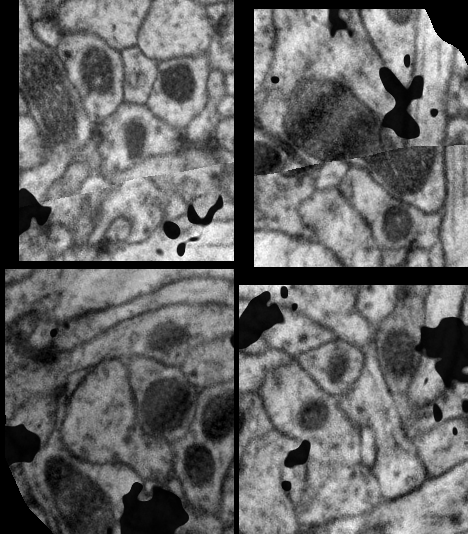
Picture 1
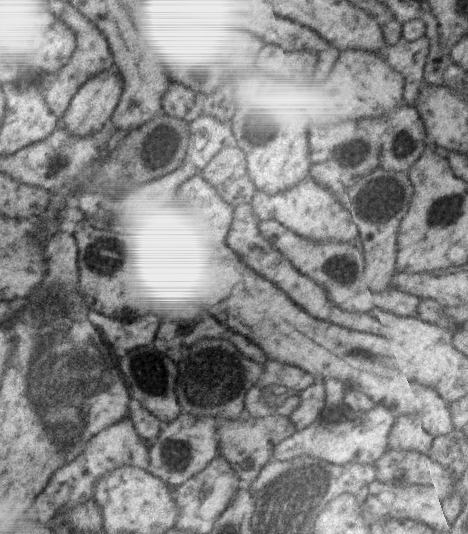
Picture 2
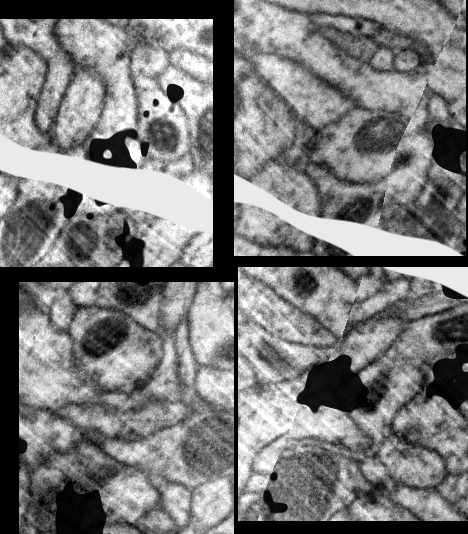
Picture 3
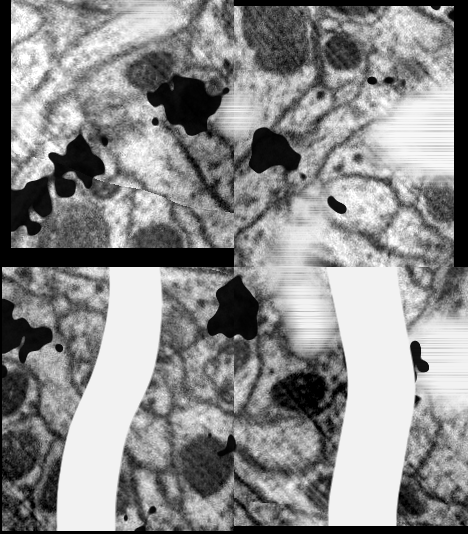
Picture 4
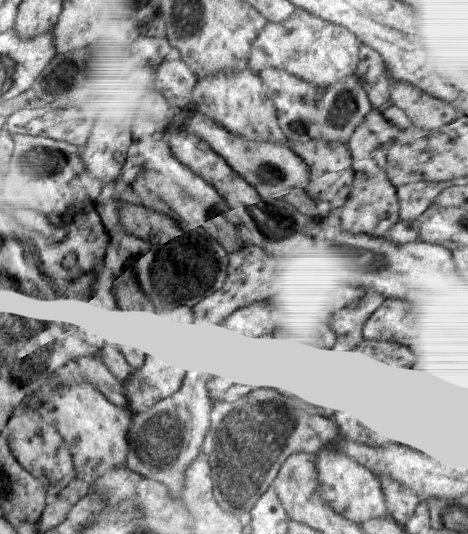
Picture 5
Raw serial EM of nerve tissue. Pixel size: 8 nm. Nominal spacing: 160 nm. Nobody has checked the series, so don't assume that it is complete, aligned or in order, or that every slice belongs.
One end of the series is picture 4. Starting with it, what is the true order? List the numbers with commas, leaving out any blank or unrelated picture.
4, 1, 2, 5, 3

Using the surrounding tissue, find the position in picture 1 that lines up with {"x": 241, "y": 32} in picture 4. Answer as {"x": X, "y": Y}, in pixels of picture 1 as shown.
{"x": 375, "y": 106}

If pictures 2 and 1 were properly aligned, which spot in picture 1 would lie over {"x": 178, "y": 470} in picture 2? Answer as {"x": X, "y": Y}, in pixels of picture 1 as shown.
{"x": 168, "y": 82}

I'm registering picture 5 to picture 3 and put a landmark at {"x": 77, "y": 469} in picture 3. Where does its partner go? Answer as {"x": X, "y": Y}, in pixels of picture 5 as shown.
{"x": 6, "y": 318}

